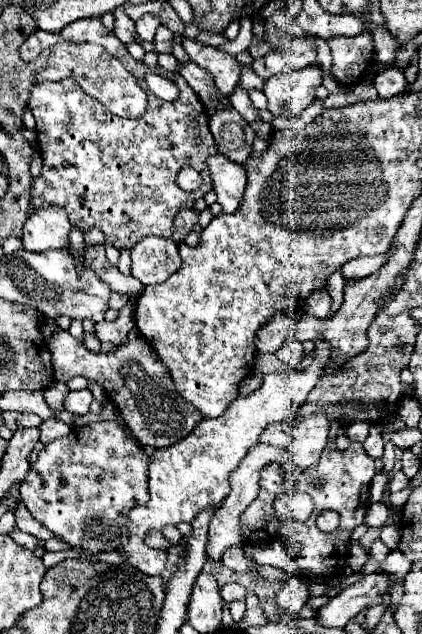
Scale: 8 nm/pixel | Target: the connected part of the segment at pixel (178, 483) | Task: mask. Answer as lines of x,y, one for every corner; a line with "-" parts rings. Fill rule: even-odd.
323,340
317,344
313,364
299,374
267,374
263,386
251,396
239,396
223,416
213,420
203,420
195,430
181,442
161,448
151,458
151,500
147,506
139,506
129,512
129,542
121,548
127,562
141,570
143,574
157,576
165,570
167,554
163,550
153,550
143,544
143,536
157,528
163,530
167,524
191,522
201,510
213,508
225,500
229,494
229,474
245,458
245,454
257,446
261,432
273,422
285,422
297,414
307,394
315,388
321,378
321,368
329,360
329,344

